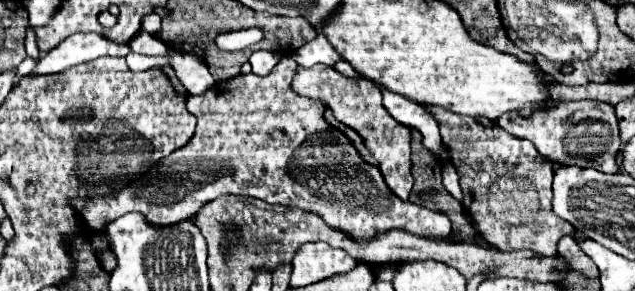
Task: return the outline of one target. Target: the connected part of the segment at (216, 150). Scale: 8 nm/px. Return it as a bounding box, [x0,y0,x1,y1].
[80,57,452,243]

